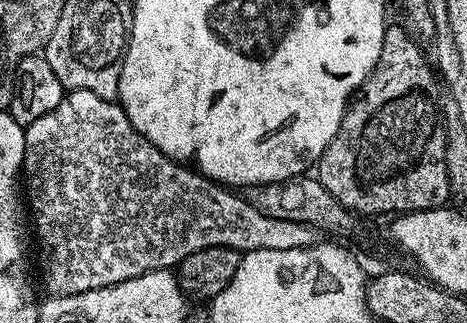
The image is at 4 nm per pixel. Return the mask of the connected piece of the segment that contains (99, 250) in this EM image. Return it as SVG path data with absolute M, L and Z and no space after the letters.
M68 91L64 100L50 113L46 113L46 117L38 117L38 121L27 124L24 133L22 187L26 192L27 206L28 203L32 206L32 223L36 226L36 239L40 242L40 267L44 270L44 287L48 290L47 294L52 297L77 295L94 289L113 287L122 281L130 281L134 277L144 275L147 271L170 269L198 249L229 247L241 253L258 249L294 249L305 247L314 239L313 228L307 227L305 223L282 221L278 217L270 217L264 211L259 211L253 203L248 202L243 194L212 182L191 166L177 163L176 160L166 157L149 139L142 137L138 129L134 129L134 125L126 117L124 108L119 102L103 99L89 91Z

